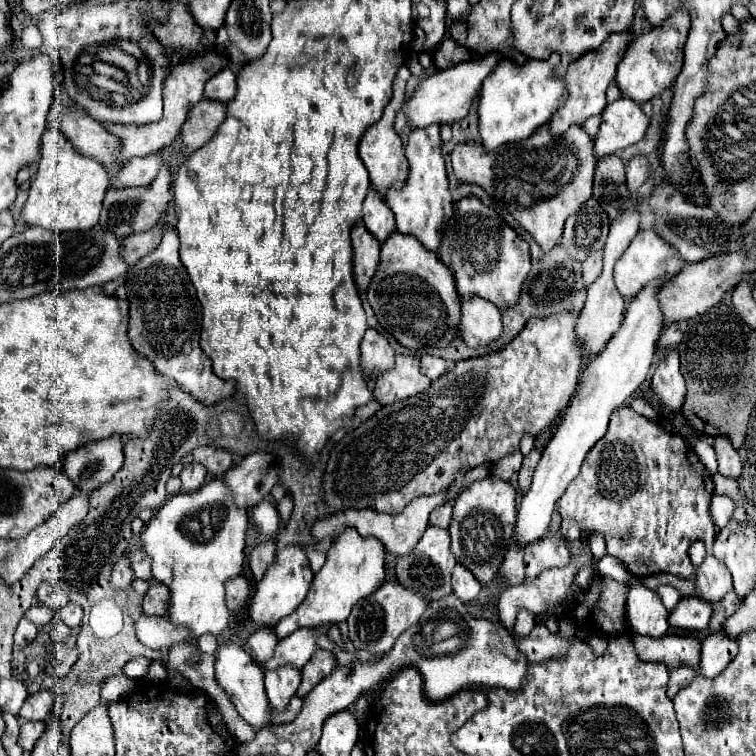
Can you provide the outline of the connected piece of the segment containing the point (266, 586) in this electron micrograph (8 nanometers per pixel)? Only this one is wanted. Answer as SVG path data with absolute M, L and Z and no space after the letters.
M297 544L285 546L283 550L277 552L273 564L265 570L265 576L257 582L257 592L249 606L251 620L259 626L273 628L281 618L293 614L301 606L301 602L305 600L305 596L309 592L311 580L313 580L313 572L311 572L311 566L309 566L309 560L307 560L303 548Z

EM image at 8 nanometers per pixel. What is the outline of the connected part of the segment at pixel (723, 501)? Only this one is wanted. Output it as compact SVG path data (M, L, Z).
M713 496L711 500L711 516L715 520L715 526L717 528L723 528L729 520L731 520L731 514L733 514L733 500L729 496Z

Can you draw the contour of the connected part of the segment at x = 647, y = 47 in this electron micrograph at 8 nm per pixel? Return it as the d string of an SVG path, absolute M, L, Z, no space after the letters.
M679 8L673 16L669 16L669 20L665 20L665 24L659 24L647 34L635 38L617 66L617 86L621 94L635 102L647 102L653 96L659 96L663 90L671 88L683 68L683 46L687 34L689 14L685 12L685 8Z

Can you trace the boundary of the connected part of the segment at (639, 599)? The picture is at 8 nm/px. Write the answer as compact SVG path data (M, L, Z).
M637 584L627 598L627 620L637 634L661 638L669 630L669 612L657 592Z

